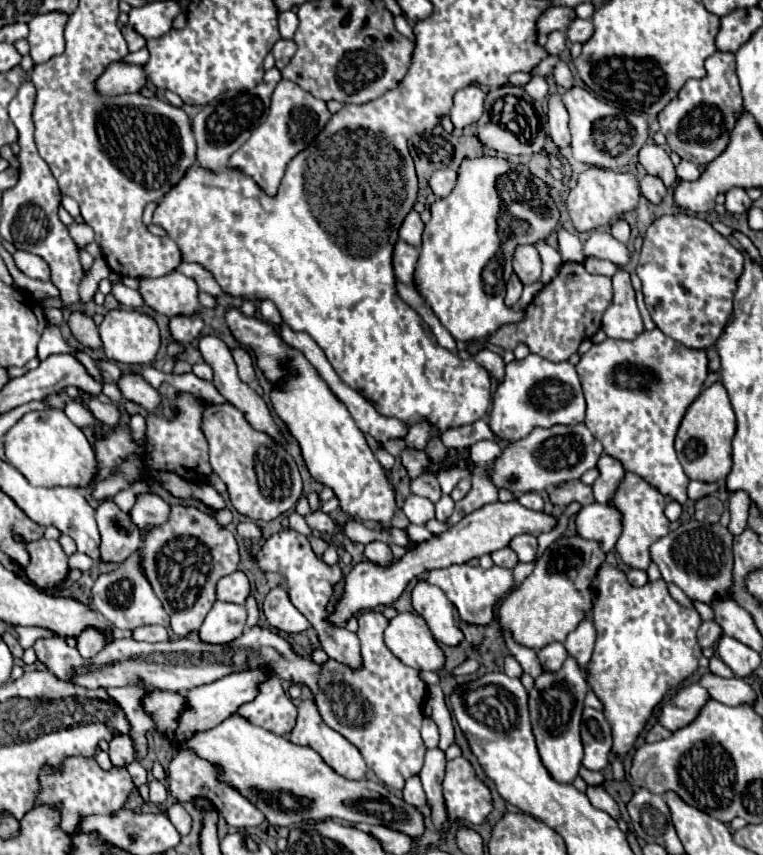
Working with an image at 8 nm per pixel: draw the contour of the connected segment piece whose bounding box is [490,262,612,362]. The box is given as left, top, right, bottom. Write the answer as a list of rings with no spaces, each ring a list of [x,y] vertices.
[[[564,264],[558,276],[536,294],[536,298],[526,308],[524,320],[518,324],[506,324],[496,334],[490,336],[490,344],[514,350],[516,342],[528,344],[530,352],[544,356],[550,362],[568,360],[580,346],[582,340],[592,338],[600,330],[600,320],[604,310],[612,300],[612,280],[606,276],[588,274],[582,264]]]

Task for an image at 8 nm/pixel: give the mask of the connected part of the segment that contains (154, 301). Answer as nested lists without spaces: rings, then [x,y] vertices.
[[[174,270],[172,274],[160,278],[142,278],[140,294],[146,304],[160,314],[172,316],[188,316],[188,312],[200,312],[202,306],[198,302],[198,286],[192,278]]]

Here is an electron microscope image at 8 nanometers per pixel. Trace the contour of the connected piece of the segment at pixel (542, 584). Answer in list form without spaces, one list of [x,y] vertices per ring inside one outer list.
[[[578,534],[572,536],[562,536],[554,540],[546,552],[536,560],[534,572],[522,582],[520,588],[512,590],[500,604],[498,608],[498,620],[500,620],[500,630],[510,630],[514,640],[522,646],[528,648],[544,648],[550,642],[564,642],[566,636],[592,612],[594,604],[594,588],[592,582],[600,570],[600,566],[606,562],[606,552],[600,548],[598,540],[584,540]]]

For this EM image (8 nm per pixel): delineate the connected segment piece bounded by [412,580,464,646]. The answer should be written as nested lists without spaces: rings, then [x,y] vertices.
[[[418,580],[412,590],[412,606],[416,614],[426,620],[428,628],[440,644],[456,646],[464,640],[464,634],[456,626],[452,602],[440,588],[428,584],[426,580]]]

